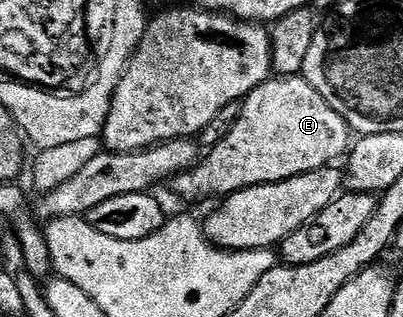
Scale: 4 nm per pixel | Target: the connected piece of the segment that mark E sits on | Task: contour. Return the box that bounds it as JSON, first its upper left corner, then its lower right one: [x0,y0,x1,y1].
[171,77,351,200]

